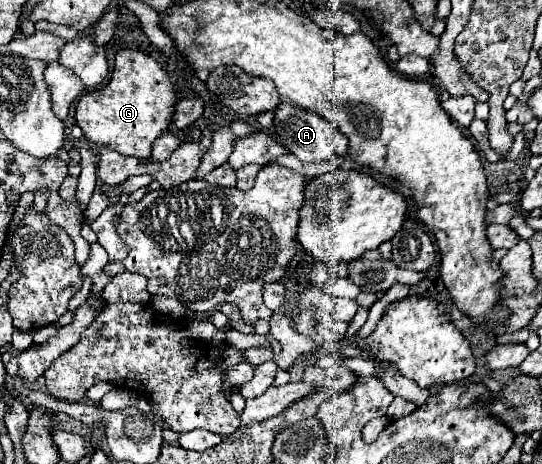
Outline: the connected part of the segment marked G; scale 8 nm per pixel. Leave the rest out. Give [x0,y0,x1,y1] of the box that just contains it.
[76,50,176,158]

